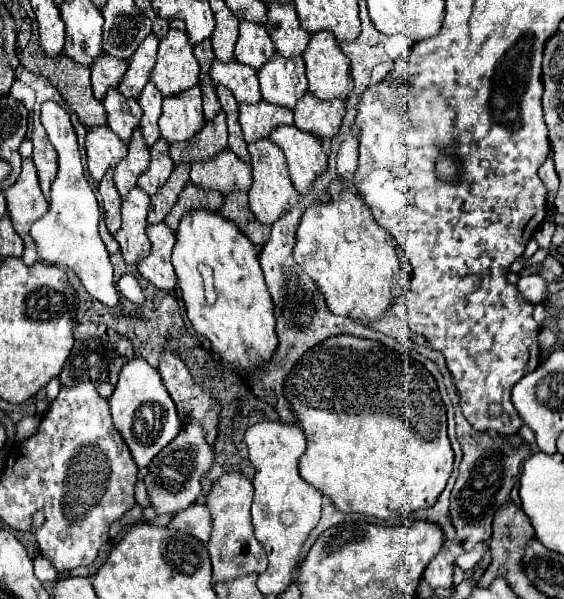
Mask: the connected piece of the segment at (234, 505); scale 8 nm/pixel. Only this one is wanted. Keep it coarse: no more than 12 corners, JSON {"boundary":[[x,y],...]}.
{"boundary":[[243,474],[213,482],[207,552],[215,582],[267,568]]}

